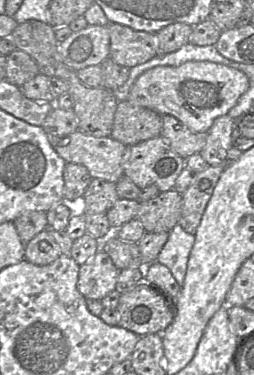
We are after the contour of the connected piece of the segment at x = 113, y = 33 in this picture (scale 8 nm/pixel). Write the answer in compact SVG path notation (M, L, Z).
M110 23L109 58L116 64L128 68L143 64L159 54L156 33L134 30L128 26Z

